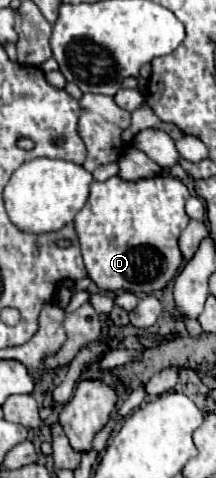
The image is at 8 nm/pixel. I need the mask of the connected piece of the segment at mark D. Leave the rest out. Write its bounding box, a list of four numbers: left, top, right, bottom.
[75,176,191,292]

